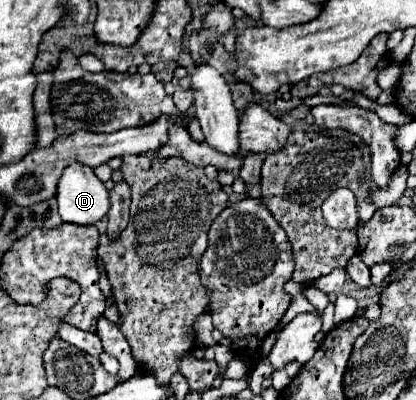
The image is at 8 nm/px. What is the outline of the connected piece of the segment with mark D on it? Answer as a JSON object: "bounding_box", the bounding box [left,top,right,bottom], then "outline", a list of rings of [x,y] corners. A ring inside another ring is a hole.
{"bounding_box":[57,161,109,225],"outline":[[[73,161],[57,185],[59,215],[65,223],[93,225],[109,211],[109,193],[91,167]]]}

